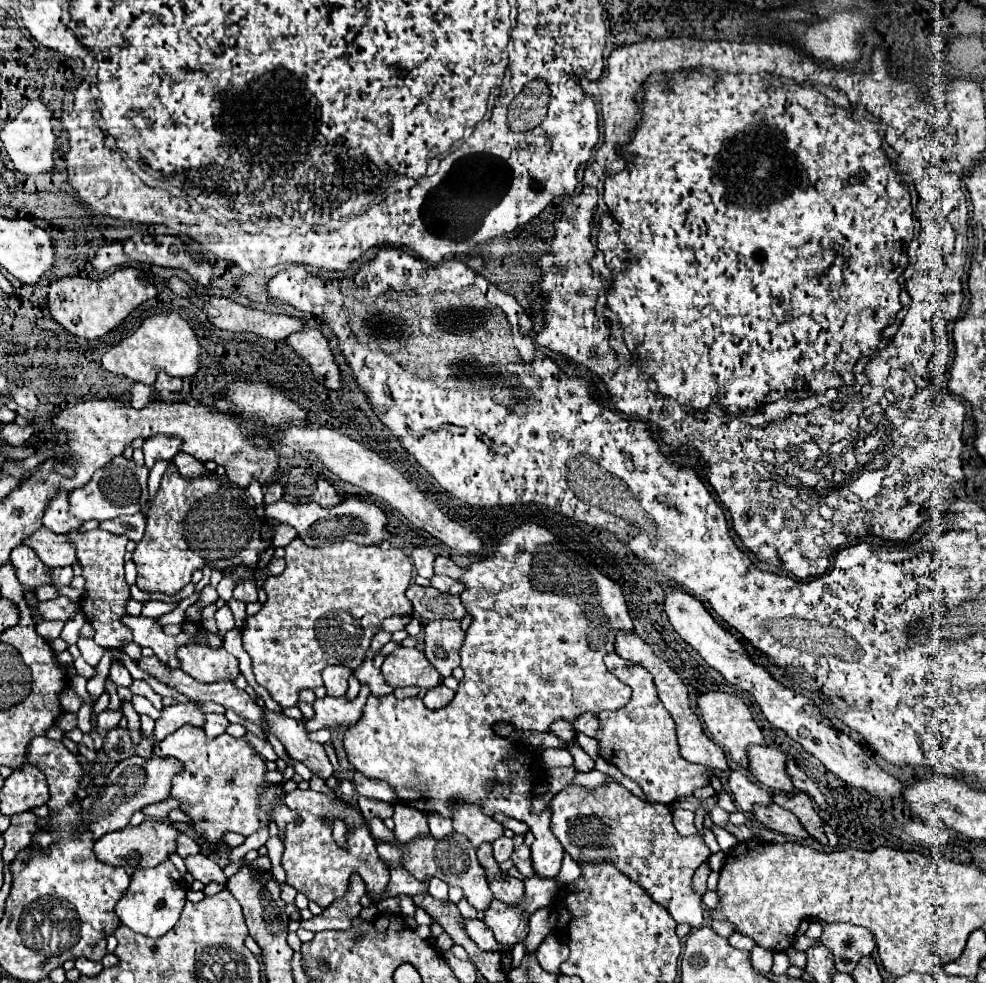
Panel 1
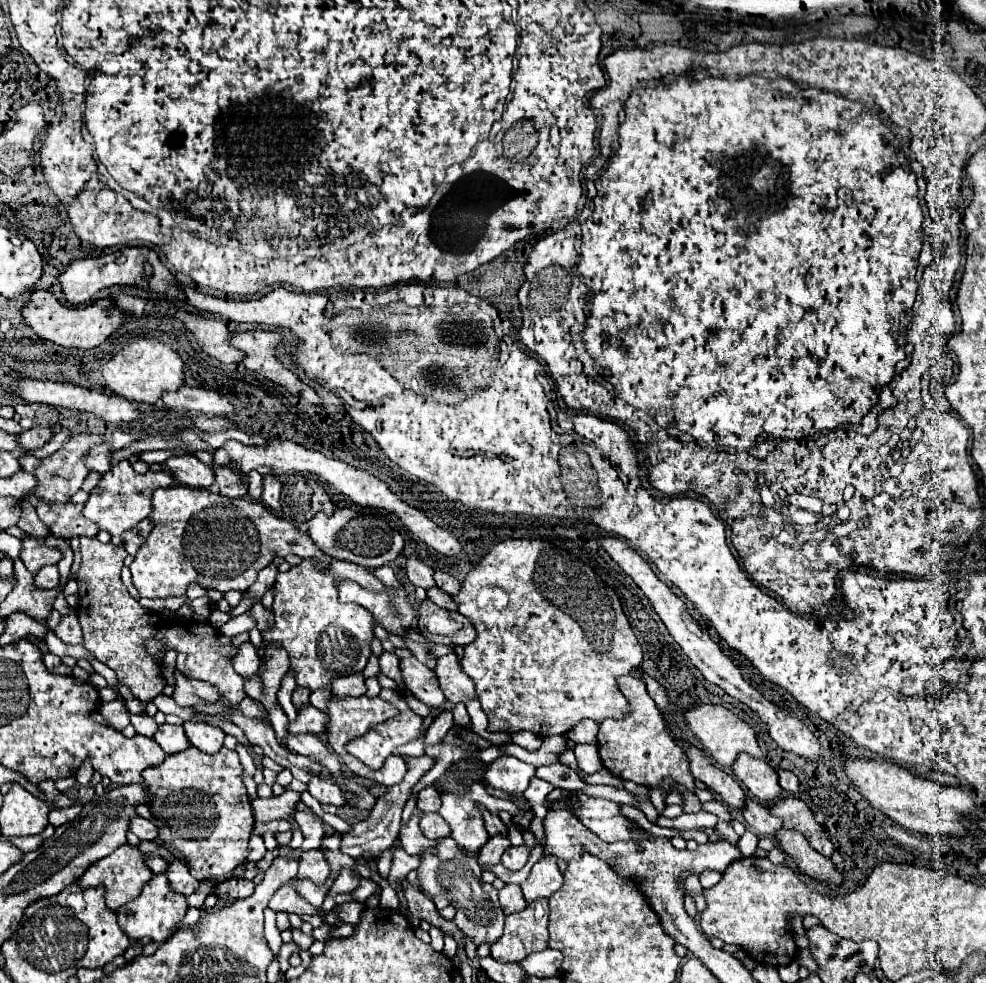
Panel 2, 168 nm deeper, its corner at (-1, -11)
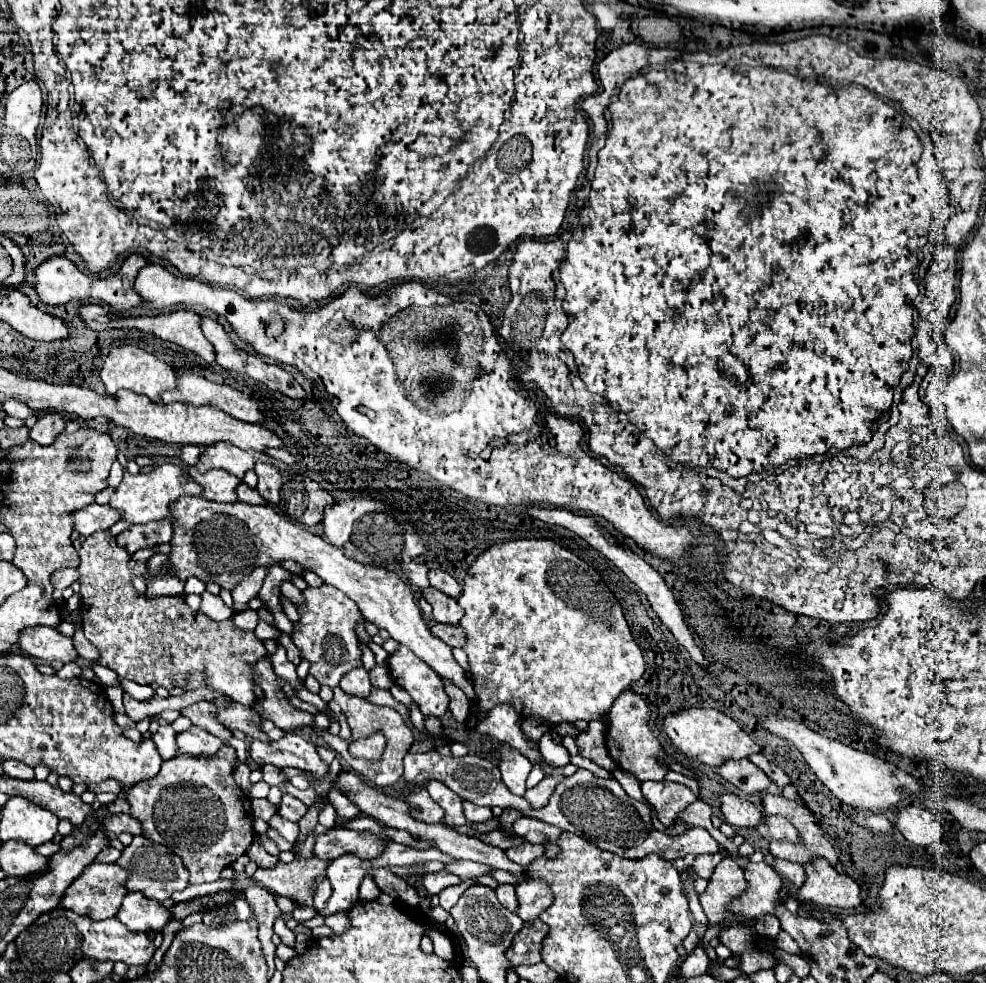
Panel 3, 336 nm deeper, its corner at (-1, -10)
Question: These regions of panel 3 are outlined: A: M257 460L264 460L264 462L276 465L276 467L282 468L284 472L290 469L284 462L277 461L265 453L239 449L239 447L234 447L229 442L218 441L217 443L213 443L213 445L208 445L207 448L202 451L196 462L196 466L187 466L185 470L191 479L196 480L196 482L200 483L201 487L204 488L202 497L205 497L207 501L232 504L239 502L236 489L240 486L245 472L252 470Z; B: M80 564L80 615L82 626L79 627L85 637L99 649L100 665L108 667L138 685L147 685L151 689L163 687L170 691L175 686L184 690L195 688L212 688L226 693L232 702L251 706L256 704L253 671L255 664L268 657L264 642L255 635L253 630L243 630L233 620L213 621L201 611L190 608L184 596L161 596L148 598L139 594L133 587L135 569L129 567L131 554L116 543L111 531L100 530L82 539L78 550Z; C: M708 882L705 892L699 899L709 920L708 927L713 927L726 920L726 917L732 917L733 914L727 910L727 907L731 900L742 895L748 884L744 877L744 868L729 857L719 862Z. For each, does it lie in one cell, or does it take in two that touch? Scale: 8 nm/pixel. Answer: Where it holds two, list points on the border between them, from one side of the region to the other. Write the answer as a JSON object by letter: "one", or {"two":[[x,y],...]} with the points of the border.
{"A":{"two":[[195,466],[201,473],[212,469],[222,469],[242,479]]},"B":"one","C":"one"}

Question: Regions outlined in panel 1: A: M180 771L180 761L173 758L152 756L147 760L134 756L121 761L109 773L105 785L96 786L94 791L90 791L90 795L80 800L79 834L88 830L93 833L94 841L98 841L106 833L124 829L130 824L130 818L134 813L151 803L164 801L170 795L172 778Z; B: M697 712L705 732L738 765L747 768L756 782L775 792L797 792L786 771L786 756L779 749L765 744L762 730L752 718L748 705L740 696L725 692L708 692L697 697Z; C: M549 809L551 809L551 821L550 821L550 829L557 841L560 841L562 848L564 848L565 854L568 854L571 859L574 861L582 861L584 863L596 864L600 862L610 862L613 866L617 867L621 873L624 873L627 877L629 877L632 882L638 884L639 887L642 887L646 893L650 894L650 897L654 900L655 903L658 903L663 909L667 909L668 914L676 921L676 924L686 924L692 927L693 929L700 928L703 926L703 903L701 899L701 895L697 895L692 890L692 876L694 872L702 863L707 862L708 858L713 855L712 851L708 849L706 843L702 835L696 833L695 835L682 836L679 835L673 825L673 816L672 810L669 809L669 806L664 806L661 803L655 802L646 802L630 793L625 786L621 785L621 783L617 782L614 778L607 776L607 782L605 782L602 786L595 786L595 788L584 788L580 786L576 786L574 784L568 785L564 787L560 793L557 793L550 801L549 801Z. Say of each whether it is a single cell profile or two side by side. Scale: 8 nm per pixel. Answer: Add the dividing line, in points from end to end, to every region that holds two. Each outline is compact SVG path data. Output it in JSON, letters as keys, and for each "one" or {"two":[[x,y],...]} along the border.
{"A":"one","B":{"two":[[764,744],[751,744],[746,749],[747,768]]},"C":"one"}

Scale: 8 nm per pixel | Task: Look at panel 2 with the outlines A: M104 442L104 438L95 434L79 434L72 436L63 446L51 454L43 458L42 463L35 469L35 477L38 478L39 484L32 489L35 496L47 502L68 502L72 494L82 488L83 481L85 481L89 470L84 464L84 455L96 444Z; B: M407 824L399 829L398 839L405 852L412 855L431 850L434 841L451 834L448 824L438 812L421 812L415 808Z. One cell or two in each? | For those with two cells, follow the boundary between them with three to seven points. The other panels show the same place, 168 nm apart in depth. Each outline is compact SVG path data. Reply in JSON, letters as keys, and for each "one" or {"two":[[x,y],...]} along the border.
{"A":"one","B":{"two":[[422,812],[419,815],[419,828],[433,841]]}}

